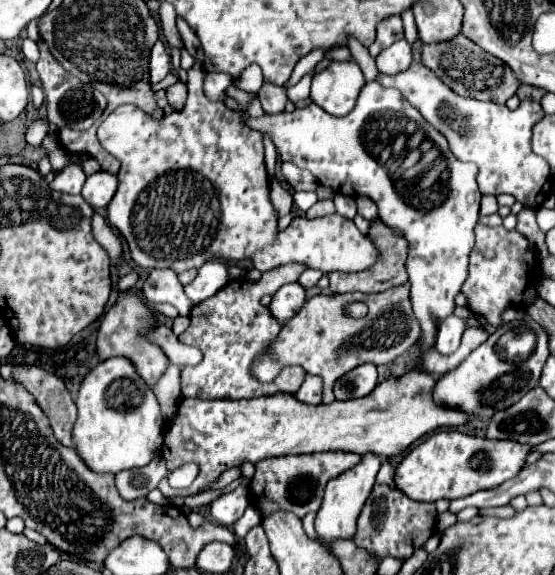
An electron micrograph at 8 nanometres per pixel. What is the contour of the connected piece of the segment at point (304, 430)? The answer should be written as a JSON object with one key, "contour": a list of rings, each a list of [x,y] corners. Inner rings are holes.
{"contour":[[[408,371],[400,379],[380,383],[364,399],[334,401],[330,405],[306,405],[288,393],[258,399],[182,399],[176,417],[166,429],[160,455],[164,457],[168,471],[174,471],[188,461],[196,461],[200,465],[200,475],[188,489],[172,489],[166,477],[160,481],[158,489],[168,497],[194,495],[212,485],[218,475],[230,467],[238,467],[244,461],[258,463],[260,459],[276,455],[316,451],[350,451],[360,455],[372,451],[380,457],[400,455],[426,433],[440,427],[458,427],[468,421],[468,415],[462,411],[434,403],[434,383],[436,379],[430,373]]]}

